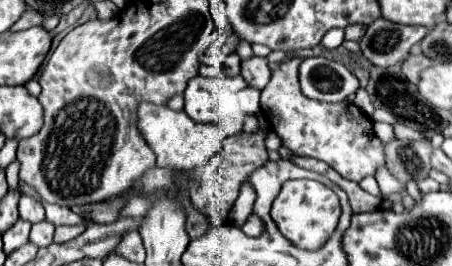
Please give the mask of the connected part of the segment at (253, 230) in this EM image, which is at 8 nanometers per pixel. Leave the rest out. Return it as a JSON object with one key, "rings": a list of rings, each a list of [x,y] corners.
{"rings":[[[252,214],[252,216],[248,218],[248,222],[242,226],[242,232],[244,232],[246,236],[260,236],[260,234],[262,234],[262,222]]]}

